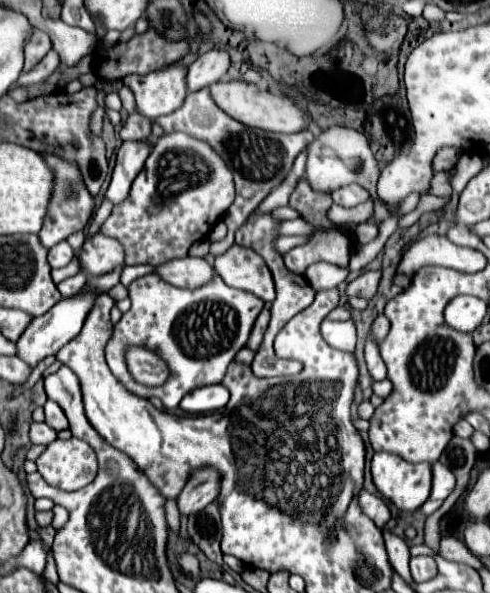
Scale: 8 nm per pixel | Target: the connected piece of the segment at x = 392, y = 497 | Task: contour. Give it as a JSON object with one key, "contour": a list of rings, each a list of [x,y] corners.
{"contour":[[[375,453],[371,475],[377,491],[403,511],[419,509],[431,493],[431,463],[409,463],[393,453]]]}

